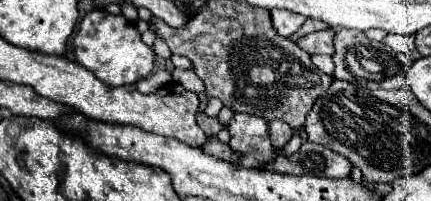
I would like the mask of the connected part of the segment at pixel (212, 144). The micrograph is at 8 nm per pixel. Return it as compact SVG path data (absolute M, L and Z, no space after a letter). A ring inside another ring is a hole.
M208 139L208 143L204 143L202 149L204 149L206 153L218 157L218 159L224 159L224 161L230 161L230 159L232 159L232 149L230 149L226 143L218 141L218 139Z

